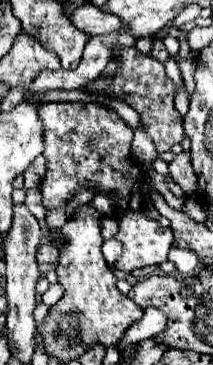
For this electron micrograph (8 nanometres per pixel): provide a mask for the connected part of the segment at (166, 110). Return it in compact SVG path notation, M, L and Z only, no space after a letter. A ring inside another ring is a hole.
M119 47L117 55L113 55L113 59L121 61L121 73L117 71L111 77L105 77L103 73L93 79L91 83L87 83L83 87L85 93L89 95L101 95L101 97L117 97L123 103L131 105L139 115L141 115L141 123L145 133L151 137L155 151L161 155L163 151L169 151L175 143L181 143L185 133L183 133L183 123L181 123L181 115L173 105L173 95L175 95L175 85L173 81L167 77L163 63L159 63L157 59L153 59L151 55L143 55L139 51L135 51L135 47Z

